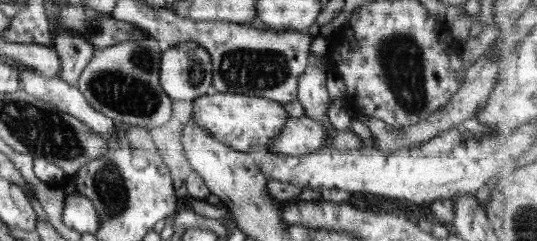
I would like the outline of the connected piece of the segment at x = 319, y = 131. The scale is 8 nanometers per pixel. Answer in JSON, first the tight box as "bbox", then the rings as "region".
{"bbox":[266,115,329,156],"region":[[[306,115],[301,118],[288,118],[282,132],[273,137],[273,143],[266,150],[271,153],[282,153],[285,155],[300,156],[319,151],[327,146],[329,140],[329,130],[320,122],[310,120]]]}

